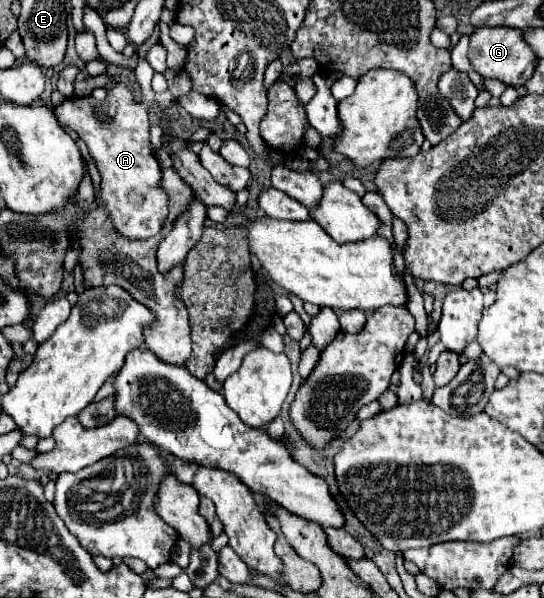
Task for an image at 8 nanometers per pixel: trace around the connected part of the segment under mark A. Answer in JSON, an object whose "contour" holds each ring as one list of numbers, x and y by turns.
{"contour":[[115,85,105,101,97,101,93,97,75,97,75,99,65,99,57,109,55,115,61,125,71,127,79,139,83,139,89,147,91,157,97,161,97,169,101,173,101,195,97,203,105,207,115,223,117,233,129,239,145,239,153,237,159,233,165,217,167,217,167,197,165,191,159,187,161,181,161,169,159,161,155,159,155,153,149,147,149,117,147,109,143,109,131,91,125,85]]}

